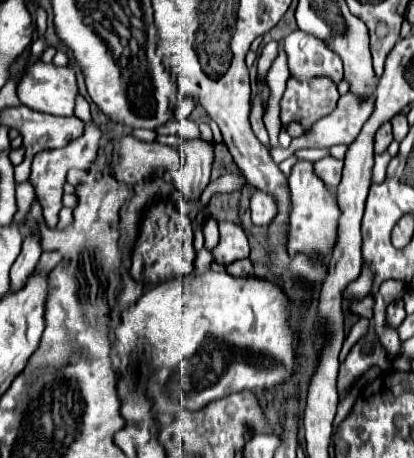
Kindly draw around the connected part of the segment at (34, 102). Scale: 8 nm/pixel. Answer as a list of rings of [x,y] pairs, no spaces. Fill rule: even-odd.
[[[37,60],[27,68],[23,78],[19,80],[17,96],[19,96],[21,104],[25,104],[37,112],[45,112],[51,116],[73,116],[75,96],[77,96],[75,70],[71,66],[55,66],[53,62],[47,64],[43,60]]]

